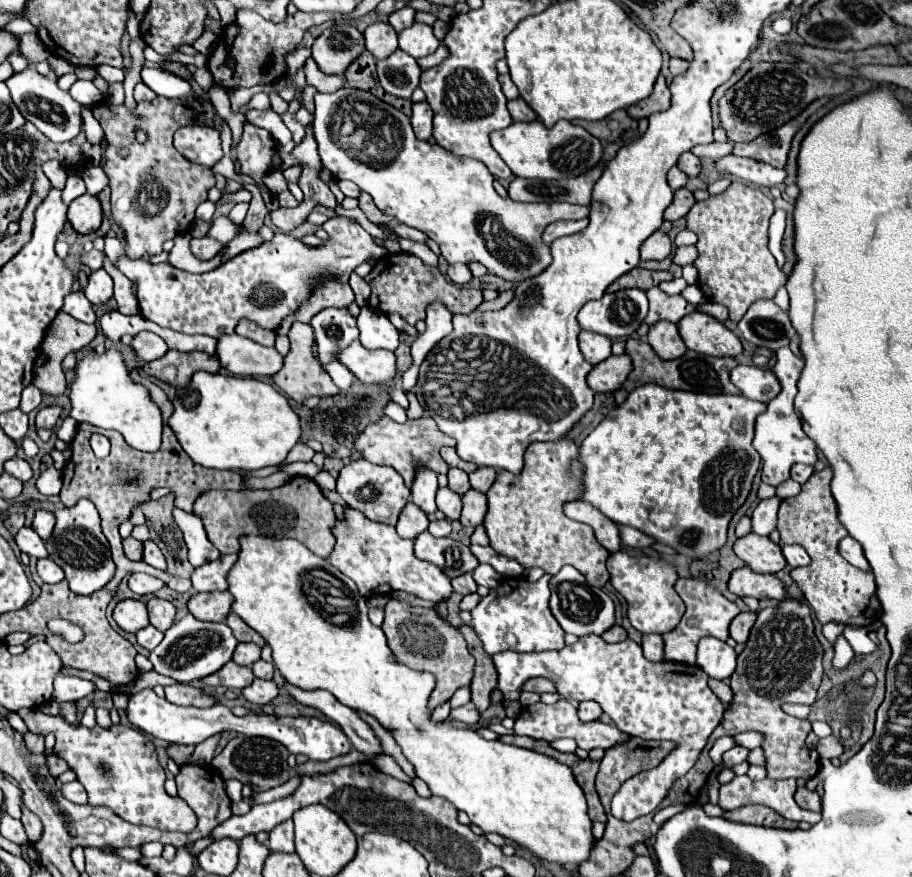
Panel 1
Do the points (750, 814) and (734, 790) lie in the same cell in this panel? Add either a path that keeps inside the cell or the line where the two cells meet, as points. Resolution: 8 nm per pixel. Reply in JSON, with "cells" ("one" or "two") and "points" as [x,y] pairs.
{"cells":"two","points":[[725,812],[733,811],[746,805],[760,804],[774,809],[774,811],[777,811],[786,819],[799,822]]}

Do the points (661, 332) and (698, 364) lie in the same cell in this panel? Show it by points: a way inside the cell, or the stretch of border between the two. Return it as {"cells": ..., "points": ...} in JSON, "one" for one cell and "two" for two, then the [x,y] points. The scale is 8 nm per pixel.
{"cells":"two","points":[[647,340],[650,347],[656,352],[656,355],[663,360],[679,359],[687,350]]}

